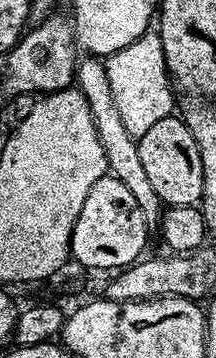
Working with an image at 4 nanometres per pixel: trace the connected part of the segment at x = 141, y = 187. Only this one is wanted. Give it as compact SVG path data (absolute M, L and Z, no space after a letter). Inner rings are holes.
M90 54L88 58L79 59L76 69L76 87L84 94L88 102L88 110L94 119L96 134L100 138L100 146L106 151L106 166L109 175L114 176L124 186L128 186L132 198L136 198L140 210L146 219L147 229L154 230L162 223L164 205L162 199L152 190L152 181L148 179L148 173L144 165L140 163L140 150L135 136L128 134L128 126L124 126L124 118L120 118L120 110L116 110L116 98L112 98L112 86L108 82L108 70L105 63L99 57Z

